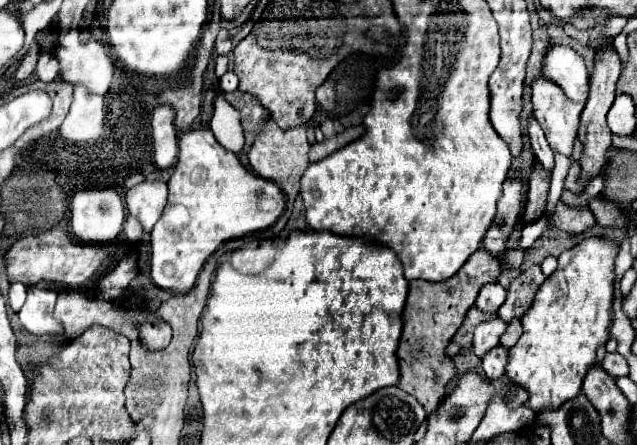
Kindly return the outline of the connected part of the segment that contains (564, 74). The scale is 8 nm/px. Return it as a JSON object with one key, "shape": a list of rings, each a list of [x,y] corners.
{"shape":[[[552,46],[544,52],[542,76],[558,84],[572,102],[586,104],[590,77],[582,56],[570,46]]]}

